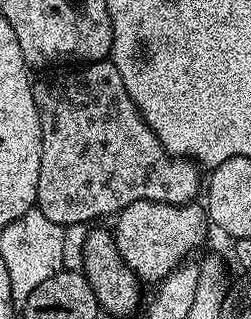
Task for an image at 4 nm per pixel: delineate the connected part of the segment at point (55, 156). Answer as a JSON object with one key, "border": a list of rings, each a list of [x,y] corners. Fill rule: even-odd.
{"border":[[[112,60],[91,61],[80,67],[73,67],[70,73],[61,73],[50,81],[33,81],[33,98],[41,124],[41,162],[39,163],[39,187],[37,188],[36,208],[51,219],[51,223],[59,223],[63,227],[69,225],[85,225],[88,221],[97,221],[100,217],[112,218],[131,203],[140,201],[158,201],[159,203],[171,203],[172,205],[187,205],[198,200],[197,192],[203,189],[203,173],[194,162],[184,158],[167,155],[165,148],[159,143],[157,137],[151,131],[149,124],[145,122],[137,105],[131,99],[127,87],[123,83],[123,75],[119,75],[117,68],[113,66]]]}

